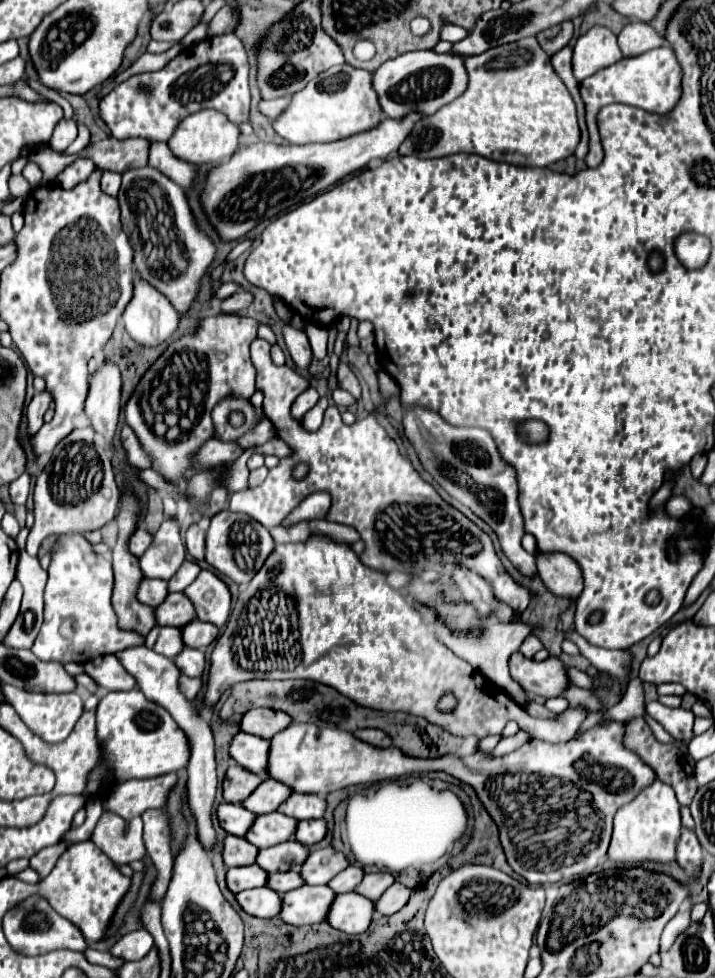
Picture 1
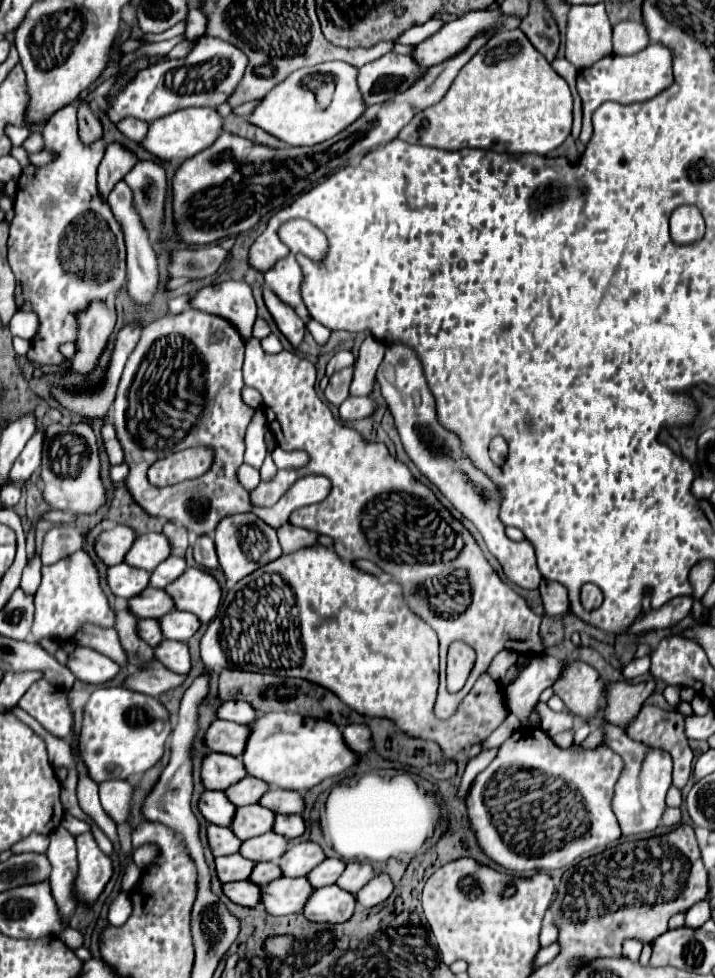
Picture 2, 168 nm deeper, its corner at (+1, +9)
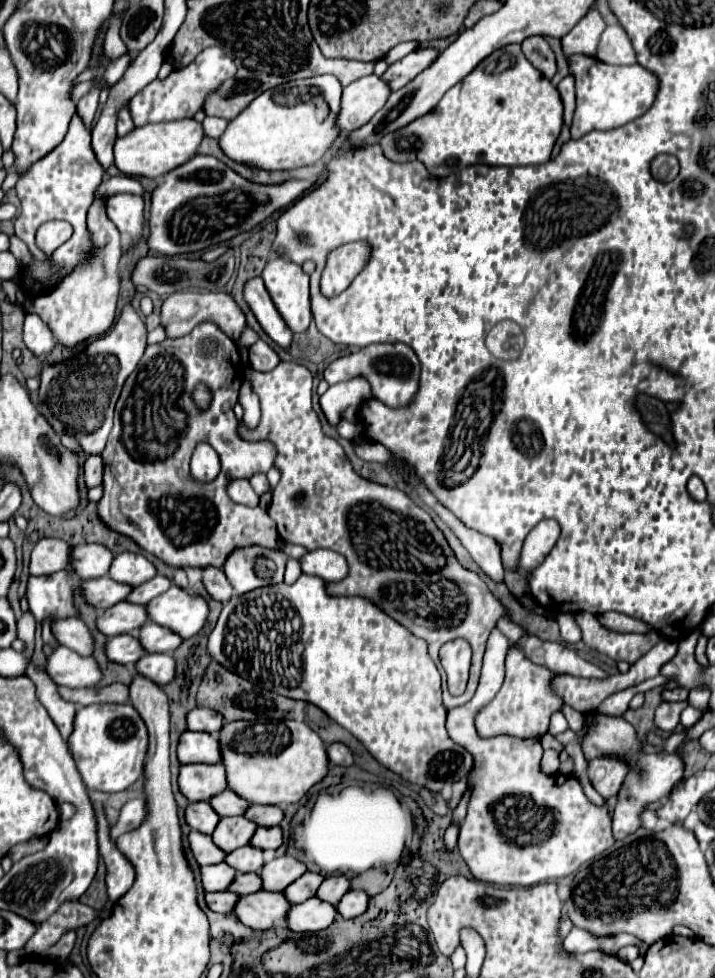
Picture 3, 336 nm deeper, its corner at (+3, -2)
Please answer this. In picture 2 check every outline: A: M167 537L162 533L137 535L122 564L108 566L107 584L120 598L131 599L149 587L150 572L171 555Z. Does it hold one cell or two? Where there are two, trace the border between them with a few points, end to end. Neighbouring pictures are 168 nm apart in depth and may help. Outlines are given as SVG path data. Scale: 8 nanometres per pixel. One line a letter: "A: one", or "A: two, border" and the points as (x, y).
A: two, border (123, 561), (136, 567), (149, 573)

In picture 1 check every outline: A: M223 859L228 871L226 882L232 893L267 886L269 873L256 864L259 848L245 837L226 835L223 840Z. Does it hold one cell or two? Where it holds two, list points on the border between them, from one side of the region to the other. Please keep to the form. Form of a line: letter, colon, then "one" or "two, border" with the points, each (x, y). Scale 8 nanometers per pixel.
A: two, border (255, 864), (241, 866), (228, 868)

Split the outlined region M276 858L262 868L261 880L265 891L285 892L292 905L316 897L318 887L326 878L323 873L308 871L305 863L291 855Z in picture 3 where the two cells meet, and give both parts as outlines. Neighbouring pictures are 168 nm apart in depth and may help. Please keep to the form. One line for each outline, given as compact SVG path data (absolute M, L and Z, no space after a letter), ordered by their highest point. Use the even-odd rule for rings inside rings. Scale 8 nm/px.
M291 855L276 857L265 863L262 868L261 880L265 891L285 891L293 881L297 881L307 871L305 863Z
M307 870L297 881L293 881L289 887L285 888L285 897L292 905L304 903L307 899L316 897L318 887L321 886L325 878L323 873Z

